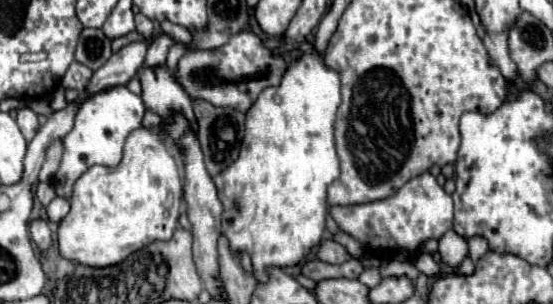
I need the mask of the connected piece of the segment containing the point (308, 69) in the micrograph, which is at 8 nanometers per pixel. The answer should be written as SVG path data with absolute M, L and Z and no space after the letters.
M303 43L301 49L303 57L289 63L281 85L263 91L247 111L239 159L227 171L213 177L219 201L223 203L223 235L233 255L241 251L249 253L253 277L259 283L269 281L267 267L295 267L321 243L327 217L327 187L339 177L339 159L333 143L333 123L341 103L339 73L325 67L323 55L311 43Z

